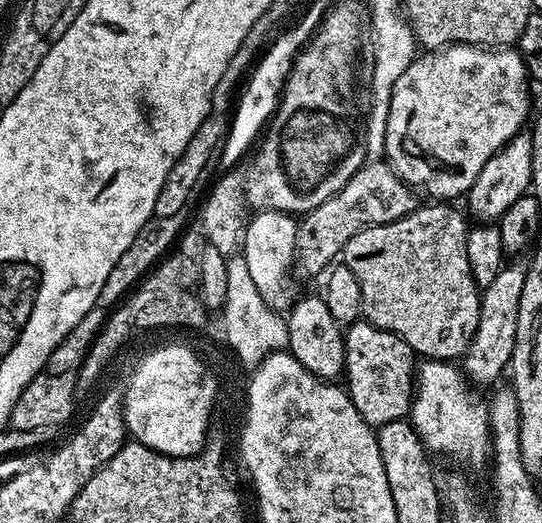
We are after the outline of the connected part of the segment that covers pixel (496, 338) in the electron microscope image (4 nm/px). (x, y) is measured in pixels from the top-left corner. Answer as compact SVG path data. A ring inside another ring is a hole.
M513 260L502 266L499 276L491 280L481 290L481 311L479 312L479 328L475 328L475 336L471 340L469 350L463 355L463 373L474 387L489 386L501 373L510 369L515 348L515 324L519 320L519 296L523 296L523 280L525 279L526 263Z

